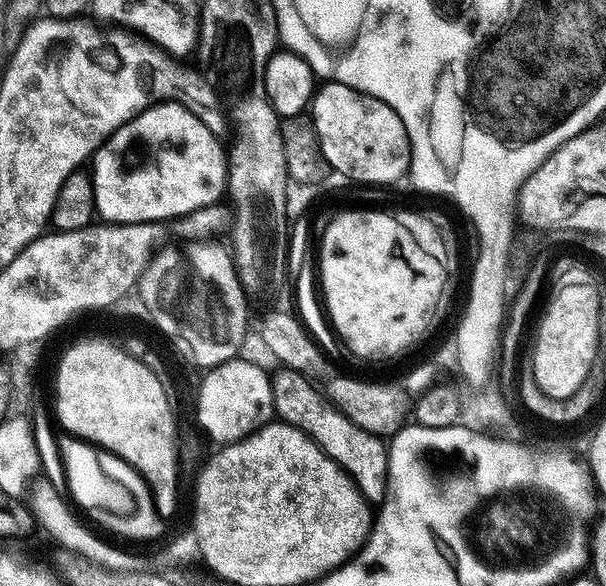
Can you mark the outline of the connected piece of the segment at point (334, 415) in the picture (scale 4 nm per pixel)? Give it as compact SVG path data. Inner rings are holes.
M283 366L275 370L277 372L273 371L270 376L275 415L283 423L302 430L315 444L320 445L325 454L356 483L356 489L364 499L373 506L379 505L388 493L388 450L385 441L350 422L350 418L337 410L321 389L319 392L307 380L309 377L305 373Z

